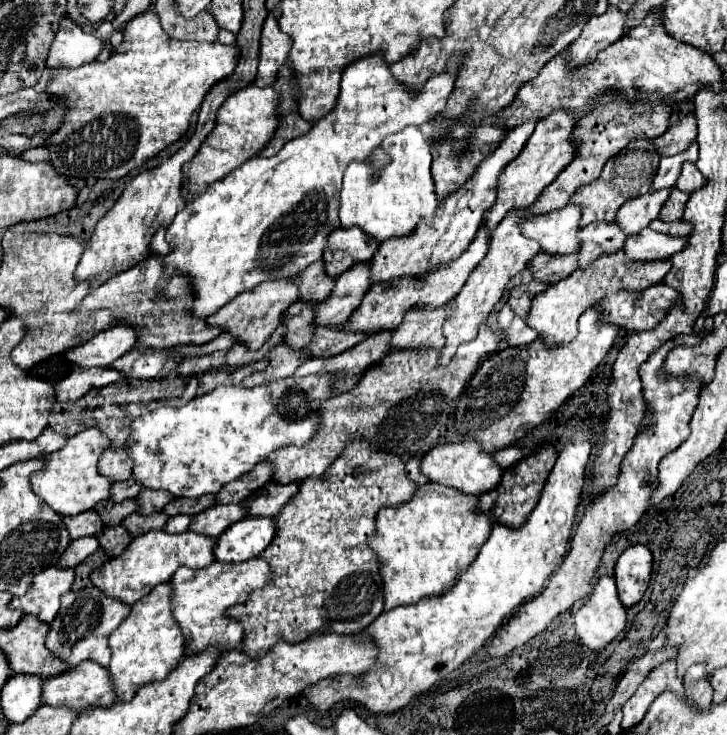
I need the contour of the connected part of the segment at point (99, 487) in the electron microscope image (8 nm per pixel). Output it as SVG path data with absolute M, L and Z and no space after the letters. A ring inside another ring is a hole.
M86 428L84 432L78 432L76 436L66 440L66 444L58 452L42 456L42 460L46 460L44 470L30 476L30 486L34 494L40 496L60 516L76 516L80 512L92 510L98 502L108 500L112 484L104 480L104 476L98 476L96 470L106 444L108 440L98 428Z

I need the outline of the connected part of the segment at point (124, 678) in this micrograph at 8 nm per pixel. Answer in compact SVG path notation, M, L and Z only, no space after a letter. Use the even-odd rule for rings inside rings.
M158 584L150 594L138 600L122 624L110 634L112 660L108 666L114 692L120 702L130 702L144 684L166 678L184 658L184 640L170 612L170 586Z

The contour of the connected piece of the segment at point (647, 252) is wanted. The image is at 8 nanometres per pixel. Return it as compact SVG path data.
M644 228L638 236L630 236L624 242L624 252L630 260L658 260L670 258L686 246L686 238L658 234L650 228Z

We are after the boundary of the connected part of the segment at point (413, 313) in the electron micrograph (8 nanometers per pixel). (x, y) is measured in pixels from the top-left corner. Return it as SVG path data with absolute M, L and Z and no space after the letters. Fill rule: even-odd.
M440 306L432 312L422 310L410 310L402 324L394 330L390 348L392 350L426 350L426 348L442 348L444 336L442 336L442 324L446 320L446 306Z

